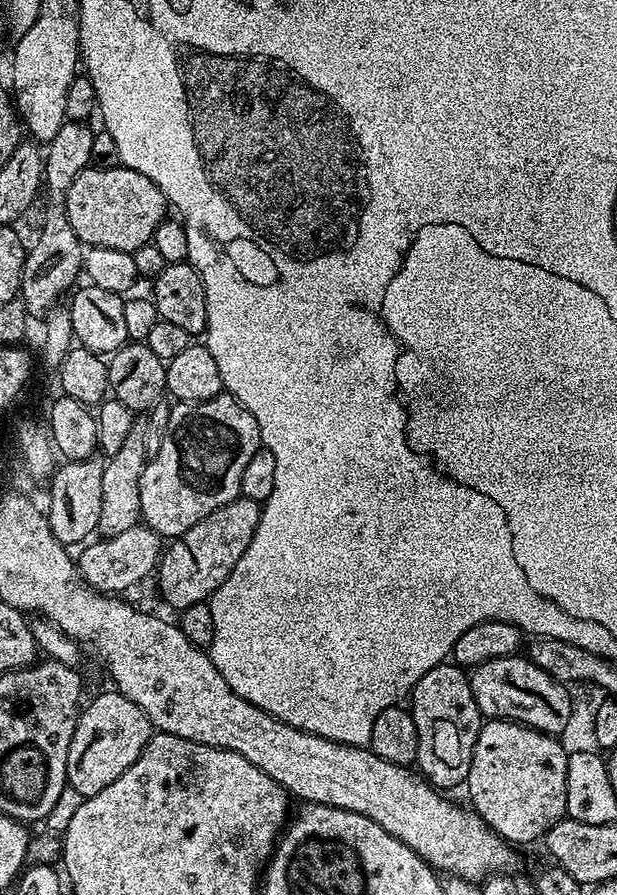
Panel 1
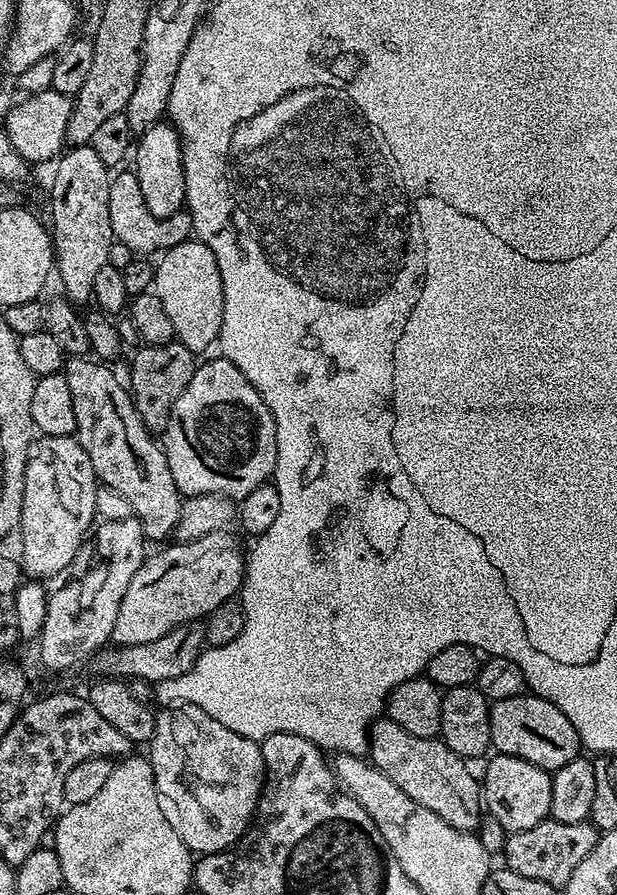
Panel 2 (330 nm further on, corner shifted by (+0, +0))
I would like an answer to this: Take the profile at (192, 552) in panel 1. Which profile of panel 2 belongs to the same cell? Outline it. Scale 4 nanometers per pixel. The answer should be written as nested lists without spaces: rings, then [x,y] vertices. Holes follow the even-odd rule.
[[[225,530],[206,534],[206,538],[172,542],[164,546],[169,548],[154,554],[152,552],[130,579],[130,586],[127,587],[118,607],[118,618],[114,624],[111,643],[116,646],[138,646],[142,642],[154,642],[154,638],[162,638],[162,634],[170,634],[170,630],[181,628],[184,624],[203,621],[215,607],[233,599],[244,582],[246,552],[245,549],[240,549],[239,542],[230,533],[231,531]]]

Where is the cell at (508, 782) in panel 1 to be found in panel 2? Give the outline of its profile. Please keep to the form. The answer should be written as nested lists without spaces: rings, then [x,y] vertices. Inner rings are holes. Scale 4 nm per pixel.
[[[493,755],[493,760],[482,772],[482,804],[491,819],[502,822],[505,833],[511,834],[518,830],[530,830],[530,826],[538,826],[538,822],[549,819],[550,816],[550,790],[552,778],[549,772],[526,762],[522,758],[513,756]]]

